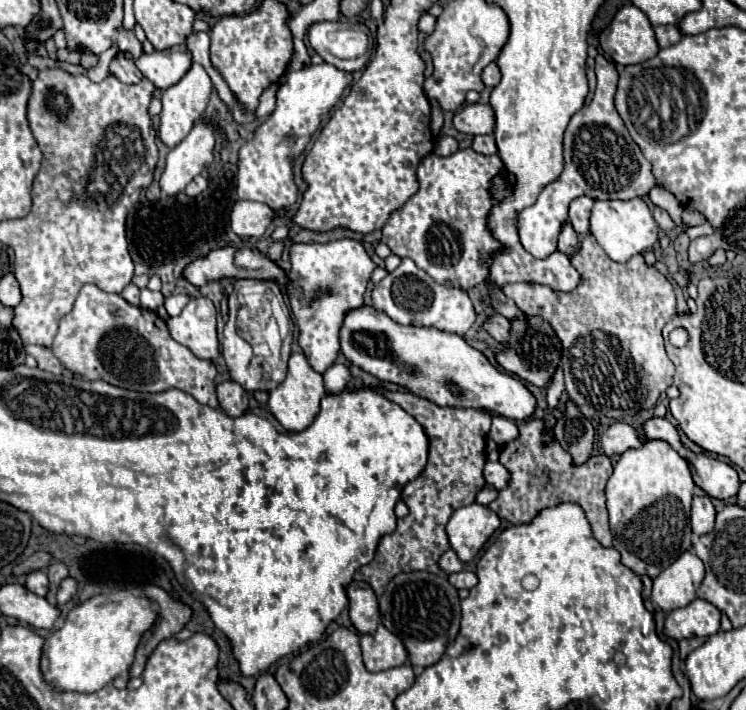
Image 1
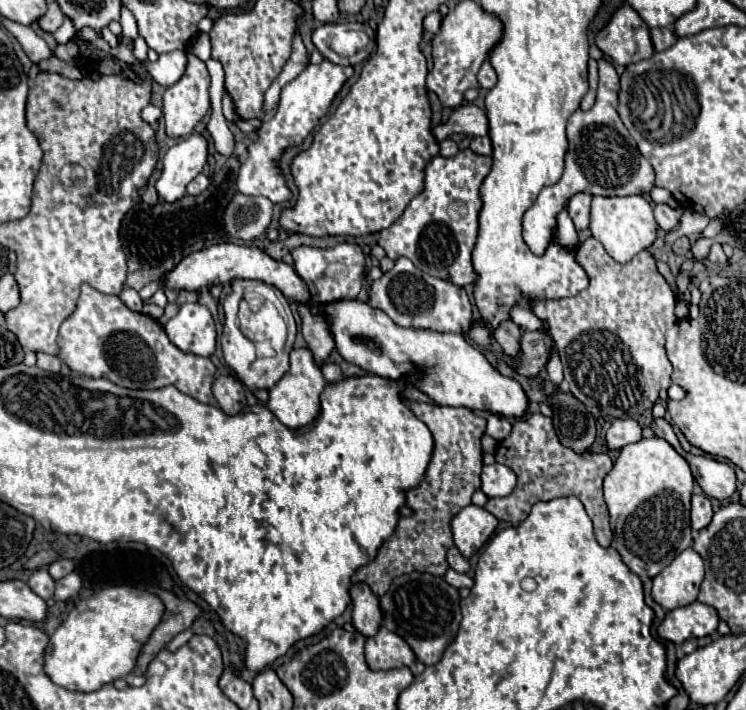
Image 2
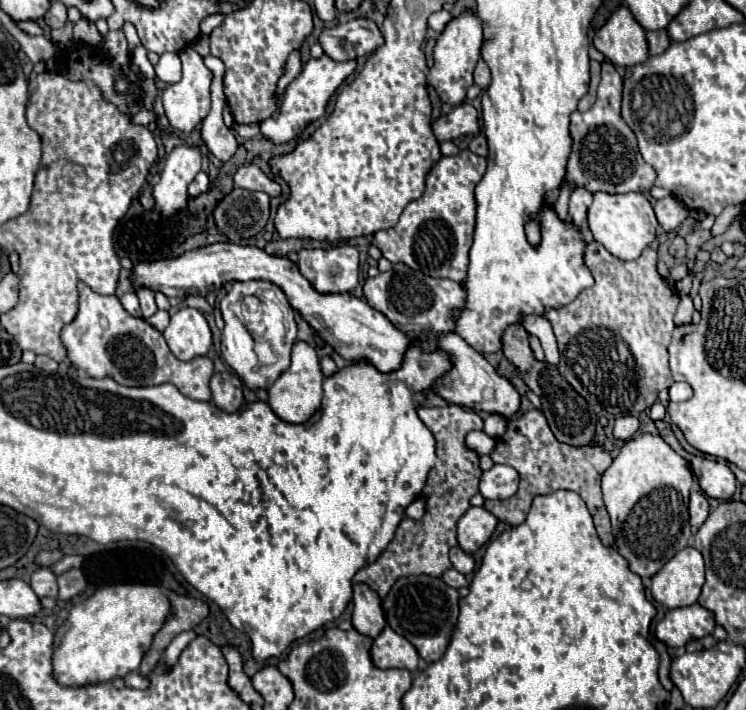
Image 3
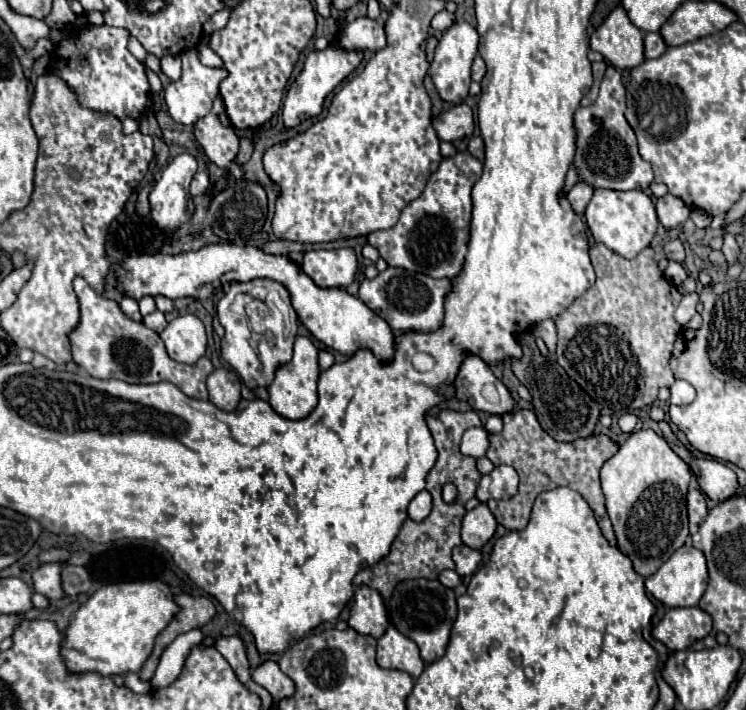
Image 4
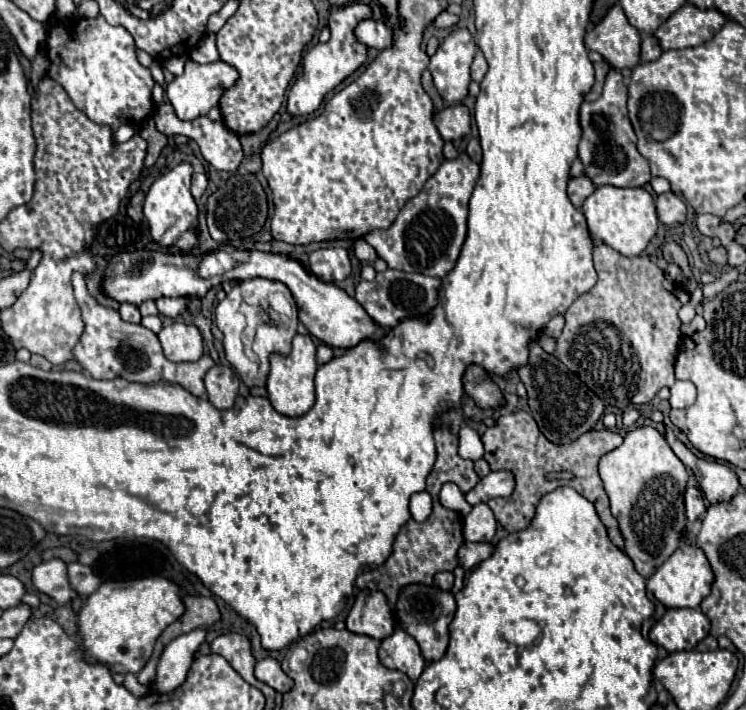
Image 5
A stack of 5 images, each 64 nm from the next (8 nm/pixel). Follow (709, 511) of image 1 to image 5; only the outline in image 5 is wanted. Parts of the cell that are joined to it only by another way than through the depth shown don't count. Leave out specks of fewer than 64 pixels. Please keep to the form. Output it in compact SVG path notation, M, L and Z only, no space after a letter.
M688 486L684 492L684 506L686 506L686 516L692 524L696 524L702 514L706 512L706 504L704 504L704 496L696 486Z

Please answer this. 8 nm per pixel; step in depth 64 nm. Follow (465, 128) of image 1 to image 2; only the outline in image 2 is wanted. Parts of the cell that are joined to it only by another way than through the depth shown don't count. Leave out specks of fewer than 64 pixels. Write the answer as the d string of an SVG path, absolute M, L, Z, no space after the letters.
M462 104L454 108L446 122L434 126L434 136L438 142L450 138L452 134L468 134L468 136L486 136L488 134L488 118L484 110L474 104Z

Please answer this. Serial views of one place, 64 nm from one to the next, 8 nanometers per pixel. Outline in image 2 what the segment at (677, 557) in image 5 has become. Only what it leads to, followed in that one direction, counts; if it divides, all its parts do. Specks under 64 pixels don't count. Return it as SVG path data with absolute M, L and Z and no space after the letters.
M692 548L680 552L656 578L652 598L666 610L696 602L704 580L704 560Z

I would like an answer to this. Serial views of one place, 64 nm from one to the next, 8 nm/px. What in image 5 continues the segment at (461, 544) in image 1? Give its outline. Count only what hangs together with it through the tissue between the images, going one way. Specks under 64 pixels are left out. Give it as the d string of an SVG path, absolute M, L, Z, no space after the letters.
M486 504L472 506L472 512L464 516L464 538L470 542L490 542L496 534L496 520Z

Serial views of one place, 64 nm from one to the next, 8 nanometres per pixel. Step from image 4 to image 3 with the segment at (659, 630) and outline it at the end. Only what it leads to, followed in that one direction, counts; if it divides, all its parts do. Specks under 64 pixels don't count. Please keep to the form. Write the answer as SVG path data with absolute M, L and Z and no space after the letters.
M692 604L686 608L668 610L664 620L656 626L656 638L668 648L682 648L690 640L698 640L714 632L714 626L714 616L710 616L710 612L700 604Z

